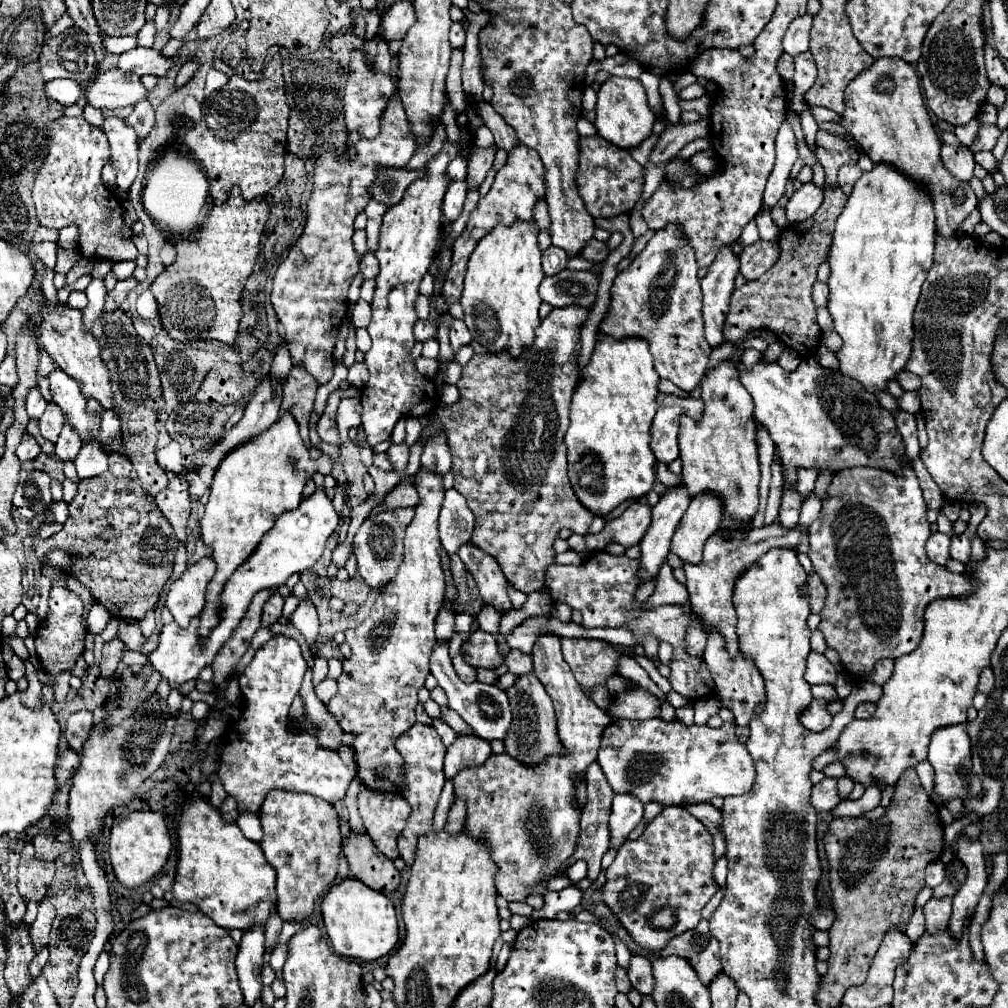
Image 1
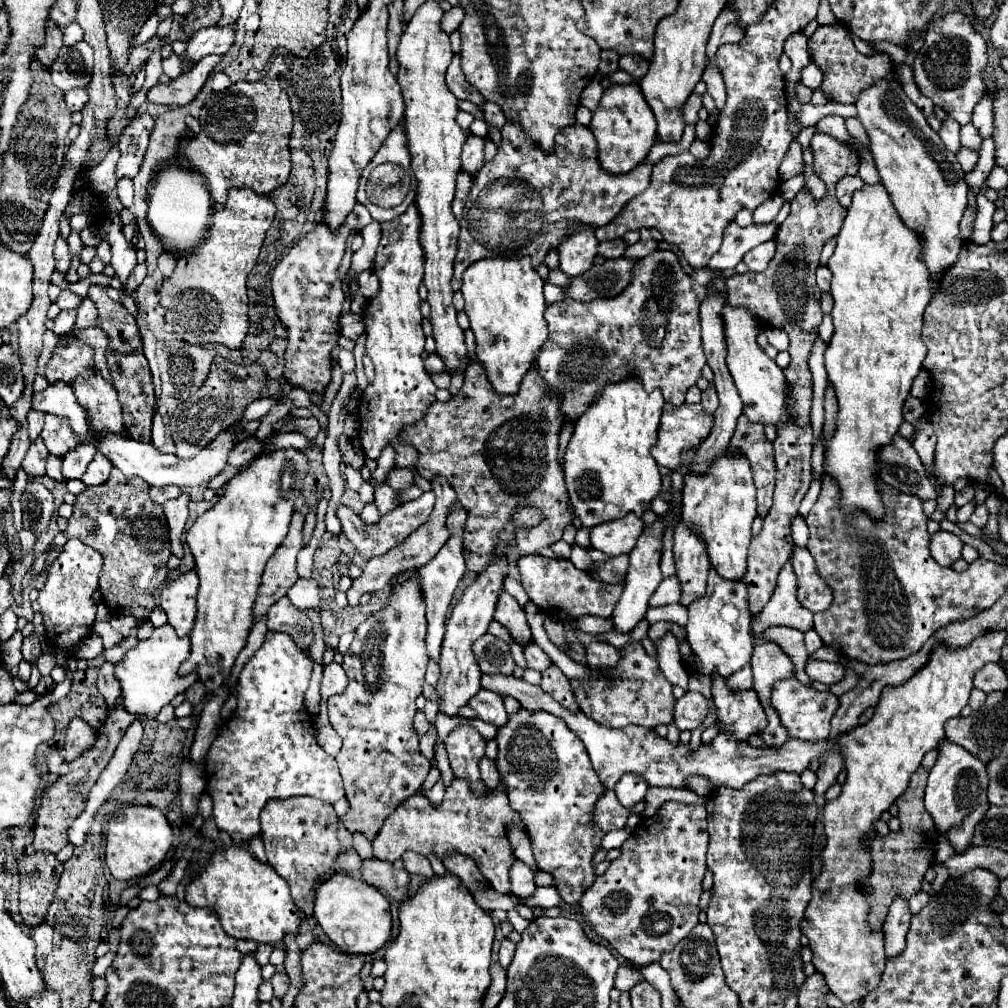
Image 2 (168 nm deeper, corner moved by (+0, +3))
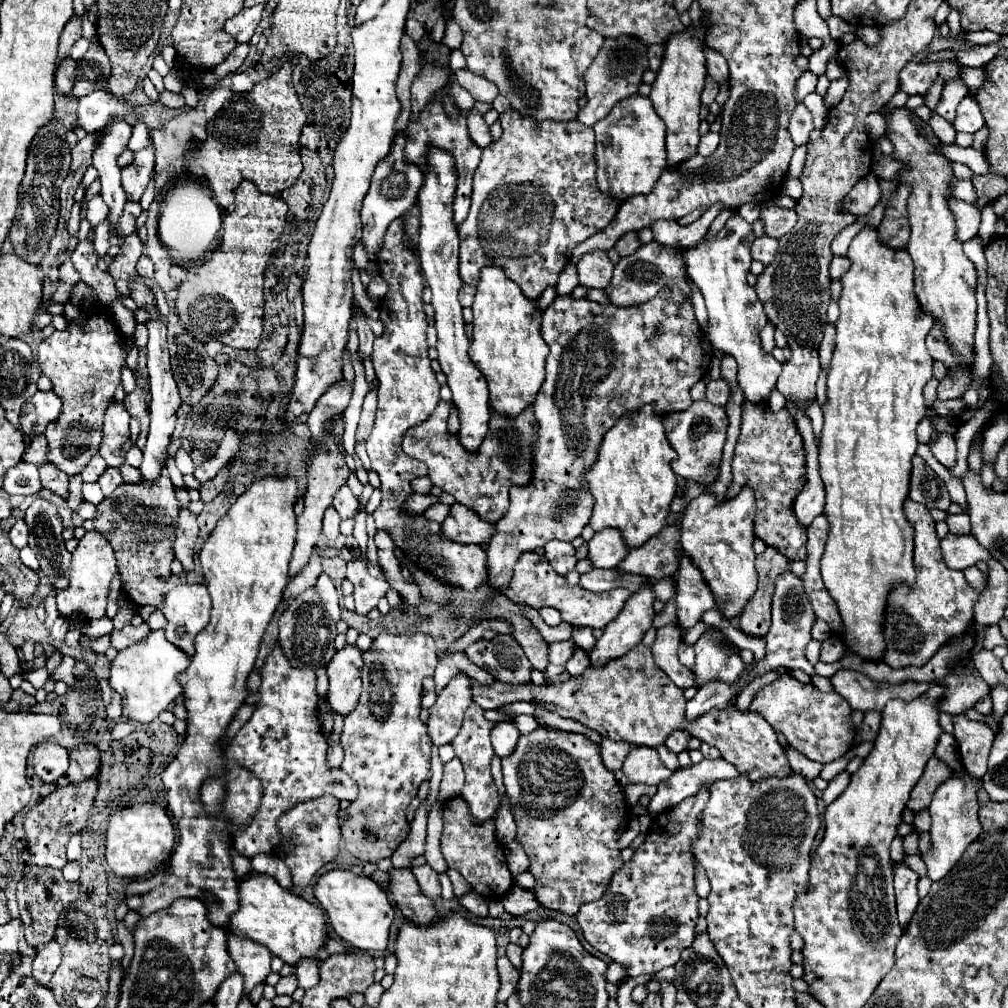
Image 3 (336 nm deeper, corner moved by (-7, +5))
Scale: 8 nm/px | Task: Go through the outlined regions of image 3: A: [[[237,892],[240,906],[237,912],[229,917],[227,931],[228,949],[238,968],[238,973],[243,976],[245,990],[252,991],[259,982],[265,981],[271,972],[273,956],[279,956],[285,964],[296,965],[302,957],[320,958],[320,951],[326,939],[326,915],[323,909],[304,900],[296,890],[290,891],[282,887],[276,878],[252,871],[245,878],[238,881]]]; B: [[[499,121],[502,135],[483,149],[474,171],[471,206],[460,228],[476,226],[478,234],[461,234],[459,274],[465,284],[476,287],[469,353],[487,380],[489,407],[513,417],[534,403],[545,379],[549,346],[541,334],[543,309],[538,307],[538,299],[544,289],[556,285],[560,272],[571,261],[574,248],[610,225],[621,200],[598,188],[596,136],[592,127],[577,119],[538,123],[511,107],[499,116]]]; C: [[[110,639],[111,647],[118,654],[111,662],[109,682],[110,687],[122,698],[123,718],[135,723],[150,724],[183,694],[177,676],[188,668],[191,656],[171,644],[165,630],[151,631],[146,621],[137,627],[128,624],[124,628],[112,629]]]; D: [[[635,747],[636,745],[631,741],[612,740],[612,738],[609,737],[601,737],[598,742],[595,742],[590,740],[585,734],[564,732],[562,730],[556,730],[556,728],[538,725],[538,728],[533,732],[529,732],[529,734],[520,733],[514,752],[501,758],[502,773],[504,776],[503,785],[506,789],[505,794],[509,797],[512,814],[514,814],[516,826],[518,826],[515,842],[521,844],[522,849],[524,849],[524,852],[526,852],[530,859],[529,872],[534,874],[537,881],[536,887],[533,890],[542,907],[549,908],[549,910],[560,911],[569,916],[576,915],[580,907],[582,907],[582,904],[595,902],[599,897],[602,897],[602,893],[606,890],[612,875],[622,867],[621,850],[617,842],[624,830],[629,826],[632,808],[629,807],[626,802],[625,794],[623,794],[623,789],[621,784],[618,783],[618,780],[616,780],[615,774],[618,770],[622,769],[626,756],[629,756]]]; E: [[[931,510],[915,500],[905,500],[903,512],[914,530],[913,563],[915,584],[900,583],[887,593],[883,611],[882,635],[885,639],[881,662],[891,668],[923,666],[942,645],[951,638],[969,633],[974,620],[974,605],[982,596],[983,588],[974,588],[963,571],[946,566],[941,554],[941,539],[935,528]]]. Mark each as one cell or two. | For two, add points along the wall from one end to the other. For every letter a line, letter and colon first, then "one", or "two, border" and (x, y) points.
A: two, border (229, 933), (231, 932), (234, 935), (261, 943), (273, 955)
B: two, border (476, 285), (478, 272), (485, 265), (495, 265), (499, 266), (527, 296), (537, 299)
C: two, border (151, 631), (140, 641), (118, 652)
D: two, border (596, 742), (595, 746), (598, 749), (602, 764), (614, 774)
E: one

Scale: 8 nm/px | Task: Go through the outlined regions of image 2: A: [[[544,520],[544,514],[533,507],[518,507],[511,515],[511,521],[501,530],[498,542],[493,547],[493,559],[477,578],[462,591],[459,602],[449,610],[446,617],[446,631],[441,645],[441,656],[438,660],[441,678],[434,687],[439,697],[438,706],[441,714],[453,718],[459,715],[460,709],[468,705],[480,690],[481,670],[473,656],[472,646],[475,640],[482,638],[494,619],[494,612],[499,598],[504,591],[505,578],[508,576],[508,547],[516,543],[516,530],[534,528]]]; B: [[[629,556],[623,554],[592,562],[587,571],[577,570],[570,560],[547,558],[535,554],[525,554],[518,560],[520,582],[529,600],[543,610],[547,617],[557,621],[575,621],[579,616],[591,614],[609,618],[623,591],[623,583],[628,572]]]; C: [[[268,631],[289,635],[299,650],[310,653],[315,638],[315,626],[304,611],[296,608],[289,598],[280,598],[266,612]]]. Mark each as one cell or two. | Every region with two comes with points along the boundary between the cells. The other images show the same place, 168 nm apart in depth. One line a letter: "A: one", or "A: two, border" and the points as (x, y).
A: one
B: two, border (585, 571), (595, 579), (604, 582), (623, 581)
C: one

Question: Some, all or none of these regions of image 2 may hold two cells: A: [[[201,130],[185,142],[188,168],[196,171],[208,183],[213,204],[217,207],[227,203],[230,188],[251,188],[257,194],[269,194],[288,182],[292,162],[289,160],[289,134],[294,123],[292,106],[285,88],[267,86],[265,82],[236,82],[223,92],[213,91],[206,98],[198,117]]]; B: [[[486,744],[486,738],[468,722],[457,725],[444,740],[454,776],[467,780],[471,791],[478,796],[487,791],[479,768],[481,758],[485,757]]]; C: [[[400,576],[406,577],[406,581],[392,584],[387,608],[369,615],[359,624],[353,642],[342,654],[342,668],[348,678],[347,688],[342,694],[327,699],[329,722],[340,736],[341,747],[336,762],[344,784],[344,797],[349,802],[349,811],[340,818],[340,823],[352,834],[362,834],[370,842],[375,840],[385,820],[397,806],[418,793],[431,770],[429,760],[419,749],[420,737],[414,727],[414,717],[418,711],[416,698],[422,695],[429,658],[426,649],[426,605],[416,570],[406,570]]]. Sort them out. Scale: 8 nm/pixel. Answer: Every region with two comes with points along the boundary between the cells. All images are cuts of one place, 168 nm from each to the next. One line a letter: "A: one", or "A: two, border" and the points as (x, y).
A: one
B: one
C: one

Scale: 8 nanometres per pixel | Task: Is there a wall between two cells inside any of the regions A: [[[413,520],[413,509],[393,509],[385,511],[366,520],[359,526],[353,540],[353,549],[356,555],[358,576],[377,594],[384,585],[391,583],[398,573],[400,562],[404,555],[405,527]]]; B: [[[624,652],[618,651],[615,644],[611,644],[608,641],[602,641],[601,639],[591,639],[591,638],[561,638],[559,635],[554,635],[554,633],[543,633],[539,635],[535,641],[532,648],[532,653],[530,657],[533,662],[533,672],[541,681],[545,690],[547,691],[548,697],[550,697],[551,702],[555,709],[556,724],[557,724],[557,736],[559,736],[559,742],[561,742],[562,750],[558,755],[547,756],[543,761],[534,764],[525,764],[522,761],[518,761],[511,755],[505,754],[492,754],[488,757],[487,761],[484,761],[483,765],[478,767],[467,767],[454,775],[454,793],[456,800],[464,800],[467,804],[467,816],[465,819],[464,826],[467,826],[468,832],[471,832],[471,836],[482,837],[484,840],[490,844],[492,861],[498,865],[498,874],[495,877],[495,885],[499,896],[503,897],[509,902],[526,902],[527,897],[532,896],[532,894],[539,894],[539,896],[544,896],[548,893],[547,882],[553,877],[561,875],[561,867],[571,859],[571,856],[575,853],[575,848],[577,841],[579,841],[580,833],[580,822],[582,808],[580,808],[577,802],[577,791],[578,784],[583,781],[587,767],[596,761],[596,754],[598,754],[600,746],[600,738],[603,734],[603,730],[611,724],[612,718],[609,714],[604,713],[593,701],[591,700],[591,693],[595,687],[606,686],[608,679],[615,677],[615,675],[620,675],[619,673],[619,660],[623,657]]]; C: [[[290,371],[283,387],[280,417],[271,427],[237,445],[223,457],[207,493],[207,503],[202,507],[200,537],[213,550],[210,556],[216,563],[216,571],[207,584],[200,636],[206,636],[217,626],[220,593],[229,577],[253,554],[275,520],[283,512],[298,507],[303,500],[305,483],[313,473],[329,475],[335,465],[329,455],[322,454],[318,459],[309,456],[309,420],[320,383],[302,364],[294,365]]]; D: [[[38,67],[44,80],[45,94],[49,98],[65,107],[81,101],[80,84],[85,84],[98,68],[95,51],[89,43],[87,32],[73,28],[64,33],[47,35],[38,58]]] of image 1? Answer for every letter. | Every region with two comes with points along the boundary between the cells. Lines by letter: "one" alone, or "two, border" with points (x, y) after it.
A: one
B: two, border (562, 638), (560, 649), (563, 659), (579, 687), (590, 698)
C: two, border (280, 414), (287, 411), (294, 418), (300, 437), (308, 445)
D: two, border (44, 82), (62, 77), (71, 78), (79, 84)

